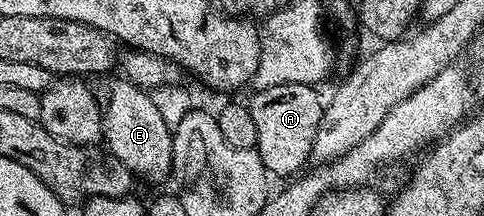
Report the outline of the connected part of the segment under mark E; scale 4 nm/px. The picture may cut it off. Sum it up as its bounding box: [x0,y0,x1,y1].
[102,80,172,181]

